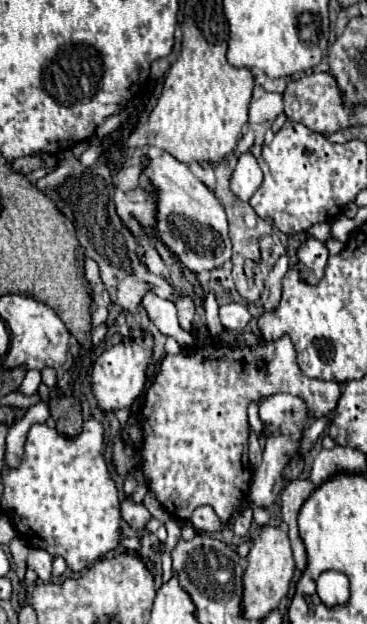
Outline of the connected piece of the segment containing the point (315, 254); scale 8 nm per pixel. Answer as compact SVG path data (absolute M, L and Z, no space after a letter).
M309 238L299 248L299 262L303 264L301 276L305 276L305 280L309 280L309 284L317 284L317 280L321 280L321 272L325 268L327 256L329 256L329 252L327 252L325 244L317 238Z

